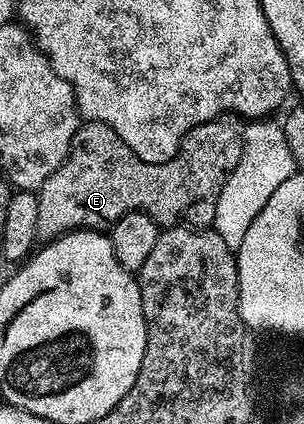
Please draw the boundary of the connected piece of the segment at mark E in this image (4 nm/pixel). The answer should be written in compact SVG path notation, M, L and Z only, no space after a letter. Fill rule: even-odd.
M230 116L214 118L211 122L205 122L199 126L193 126L193 128L184 136L184 140L180 144L180 148L176 152L176 156L172 156L172 160L168 160L164 164L153 166L144 160L140 160L136 155L134 155L132 148L128 148L128 144L124 144L124 140L120 140L120 136L116 136L116 132L108 124L104 124L103 122L87 121L85 124L79 125L78 134L74 137L74 144L70 155L66 157L62 166L60 168L56 168L56 172L52 172L52 176L48 176L48 180L44 180L42 187L36 191L38 196L38 207L40 208L40 213L36 215L36 228L38 229L39 239L53 240L61 236L61 234L70 233L71 230L105 231L107 228L113 226L116 220L120 220L120 216L124 216L133 210L142 210L148 216L152 216L157 220L159 227L162 228L185 225L191 228L209 227L216 216L216 200L220 200L220 192L224 188L224 184L228 180L228 176L236 168L236 164L242 155L242 128L243 123Z

